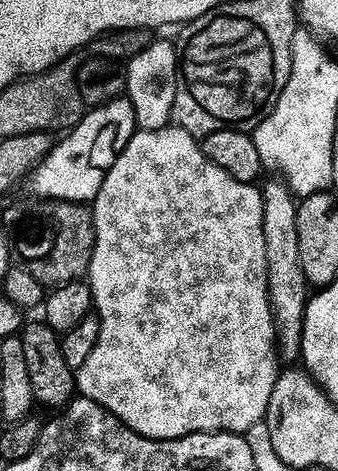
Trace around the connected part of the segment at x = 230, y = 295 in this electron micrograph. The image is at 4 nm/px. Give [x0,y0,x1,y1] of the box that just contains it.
[76,123,280,441]

